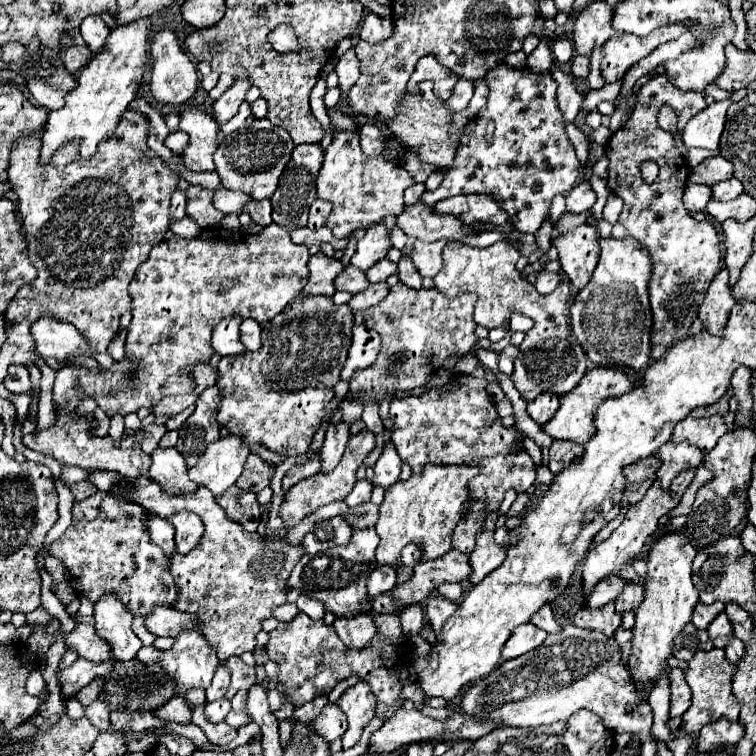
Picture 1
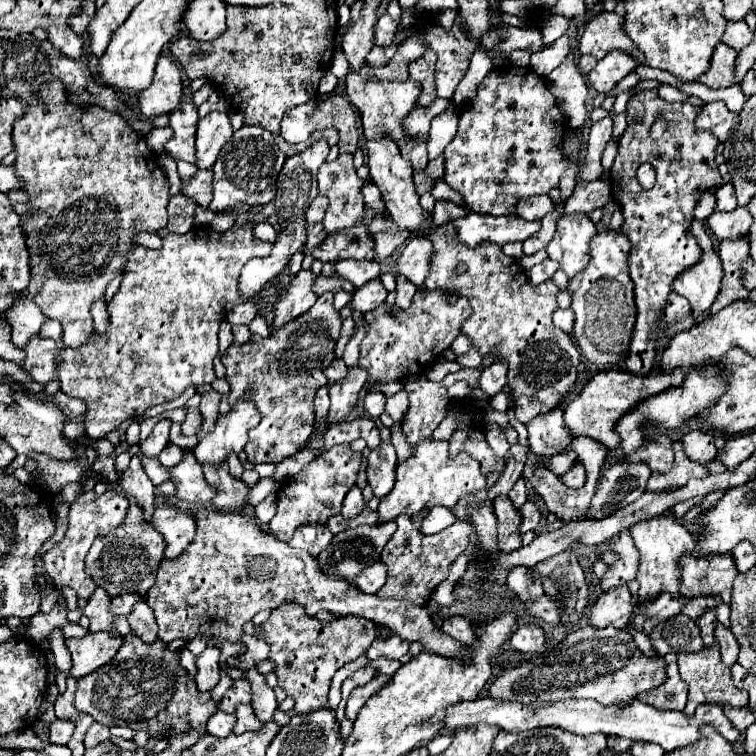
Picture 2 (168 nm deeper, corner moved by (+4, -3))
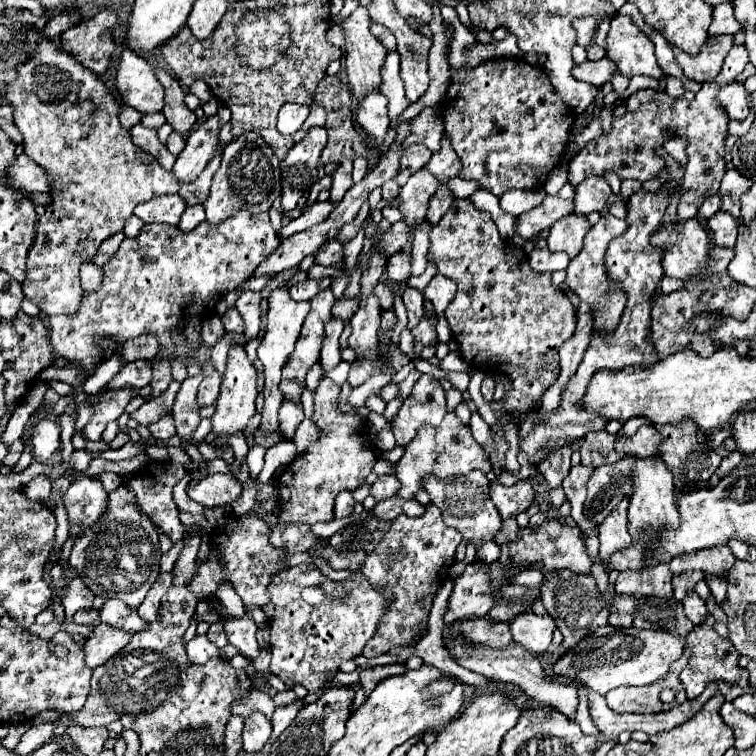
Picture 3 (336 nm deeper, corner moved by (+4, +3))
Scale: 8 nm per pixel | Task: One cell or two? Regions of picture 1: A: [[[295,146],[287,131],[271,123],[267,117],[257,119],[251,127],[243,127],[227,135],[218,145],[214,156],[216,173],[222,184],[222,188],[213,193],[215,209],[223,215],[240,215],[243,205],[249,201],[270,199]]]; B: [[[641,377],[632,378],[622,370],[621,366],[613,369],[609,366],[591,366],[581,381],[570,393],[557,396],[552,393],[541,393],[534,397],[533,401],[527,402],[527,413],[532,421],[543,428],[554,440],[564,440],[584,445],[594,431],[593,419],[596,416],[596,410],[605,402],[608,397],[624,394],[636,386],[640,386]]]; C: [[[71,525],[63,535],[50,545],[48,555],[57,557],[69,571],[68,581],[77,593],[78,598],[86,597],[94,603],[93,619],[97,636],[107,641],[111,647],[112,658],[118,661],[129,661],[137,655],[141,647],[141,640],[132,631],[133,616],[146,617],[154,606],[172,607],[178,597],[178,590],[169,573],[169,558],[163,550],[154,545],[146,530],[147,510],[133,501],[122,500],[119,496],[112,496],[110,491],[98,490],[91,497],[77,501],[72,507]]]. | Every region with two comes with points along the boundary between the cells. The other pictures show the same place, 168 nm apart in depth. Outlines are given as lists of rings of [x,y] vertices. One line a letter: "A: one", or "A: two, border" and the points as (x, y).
A: two, border (222, 188), (241, 190), (252, 199)
B: two, border (560, 396), (558, 408), (541, 426)
C: two, border (94, 604), (104, 594), (112, 593), (134, 615)

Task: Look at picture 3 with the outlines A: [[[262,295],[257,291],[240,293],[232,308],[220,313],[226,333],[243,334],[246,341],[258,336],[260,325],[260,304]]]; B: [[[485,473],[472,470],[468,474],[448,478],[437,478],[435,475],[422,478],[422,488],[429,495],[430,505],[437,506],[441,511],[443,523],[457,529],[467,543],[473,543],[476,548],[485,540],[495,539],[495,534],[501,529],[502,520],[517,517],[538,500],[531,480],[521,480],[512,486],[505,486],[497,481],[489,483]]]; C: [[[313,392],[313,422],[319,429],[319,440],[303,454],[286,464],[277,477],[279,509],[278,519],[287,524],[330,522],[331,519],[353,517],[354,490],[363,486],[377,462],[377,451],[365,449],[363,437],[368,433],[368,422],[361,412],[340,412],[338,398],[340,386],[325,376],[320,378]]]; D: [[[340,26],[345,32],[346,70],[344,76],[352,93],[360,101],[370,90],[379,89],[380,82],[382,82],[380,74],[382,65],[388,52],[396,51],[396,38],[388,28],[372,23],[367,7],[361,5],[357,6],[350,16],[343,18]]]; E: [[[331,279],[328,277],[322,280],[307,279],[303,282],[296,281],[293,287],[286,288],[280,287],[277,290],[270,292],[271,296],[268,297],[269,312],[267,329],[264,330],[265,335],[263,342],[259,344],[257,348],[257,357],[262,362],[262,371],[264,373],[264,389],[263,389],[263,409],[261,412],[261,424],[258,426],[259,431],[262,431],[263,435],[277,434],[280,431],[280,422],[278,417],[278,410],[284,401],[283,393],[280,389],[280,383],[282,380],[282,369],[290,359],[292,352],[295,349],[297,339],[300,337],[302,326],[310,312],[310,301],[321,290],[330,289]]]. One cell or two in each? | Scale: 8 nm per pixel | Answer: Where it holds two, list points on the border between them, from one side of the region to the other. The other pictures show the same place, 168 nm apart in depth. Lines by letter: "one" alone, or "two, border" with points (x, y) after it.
A: two, border (234, 306), (243, 320), (242, 333)
B: two, border (489, 483), (487, 494), (502, 519)
C: two, border (352, 492), (349, 489), (344, 489), (334, 498), (334, 516)
D: two, border (372, 23), (369, 27), (370, 31), (388, 51)
E: two, border (289, 288), (289, 295), (293, 299), (309, 301)

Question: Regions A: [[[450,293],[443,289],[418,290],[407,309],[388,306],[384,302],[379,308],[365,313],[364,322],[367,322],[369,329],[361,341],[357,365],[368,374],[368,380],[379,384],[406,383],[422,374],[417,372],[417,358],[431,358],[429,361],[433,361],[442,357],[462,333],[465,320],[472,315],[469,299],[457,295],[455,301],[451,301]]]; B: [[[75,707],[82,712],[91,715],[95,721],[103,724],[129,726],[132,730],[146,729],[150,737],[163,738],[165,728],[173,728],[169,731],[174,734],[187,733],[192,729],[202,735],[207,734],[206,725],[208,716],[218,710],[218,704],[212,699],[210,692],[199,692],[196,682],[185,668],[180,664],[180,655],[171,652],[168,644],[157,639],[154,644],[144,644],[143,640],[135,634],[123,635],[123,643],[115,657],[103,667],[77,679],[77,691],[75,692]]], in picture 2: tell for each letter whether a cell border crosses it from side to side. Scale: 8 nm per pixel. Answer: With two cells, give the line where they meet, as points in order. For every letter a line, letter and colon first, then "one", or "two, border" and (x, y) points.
A: one
B: one

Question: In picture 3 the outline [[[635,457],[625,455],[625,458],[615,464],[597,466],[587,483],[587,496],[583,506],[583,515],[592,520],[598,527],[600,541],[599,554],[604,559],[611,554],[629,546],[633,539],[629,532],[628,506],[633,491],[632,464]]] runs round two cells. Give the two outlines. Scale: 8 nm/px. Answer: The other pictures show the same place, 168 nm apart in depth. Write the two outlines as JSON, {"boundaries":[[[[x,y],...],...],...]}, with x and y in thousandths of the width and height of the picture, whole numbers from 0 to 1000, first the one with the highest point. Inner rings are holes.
{"boundaries":[[[[840,604],[827,606],[813,614],[790,616],[776,639],[776,656],[771,669],[771,681],[788,696],[795,694],[807,676],[825,657],[836,655],[836,614]]],[[[825,657],[816,671],[807,676],[795,694],[791,694],[794,716],[792,733],[799,739],[832,722],[837,713],[832,704],[831,669],[833,657]]]]}

